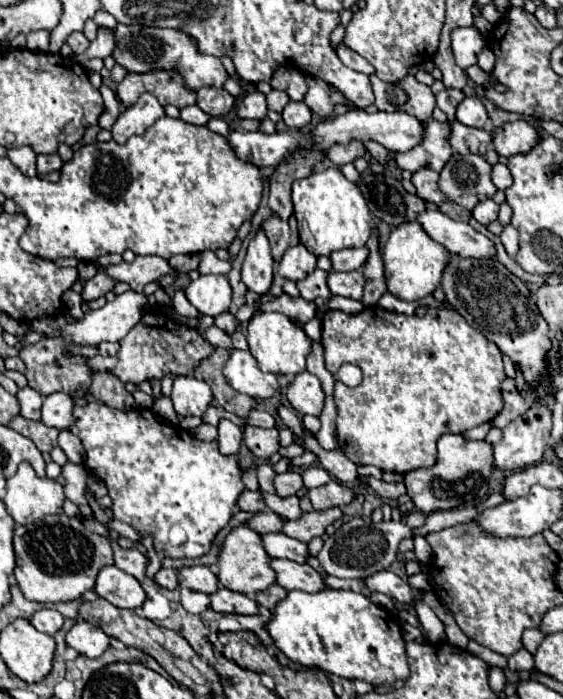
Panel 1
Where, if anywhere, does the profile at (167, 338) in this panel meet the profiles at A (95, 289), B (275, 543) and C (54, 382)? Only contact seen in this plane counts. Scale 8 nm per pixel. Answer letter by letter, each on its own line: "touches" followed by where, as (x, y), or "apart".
A: apart
B: apart
C: touches (87, 366)

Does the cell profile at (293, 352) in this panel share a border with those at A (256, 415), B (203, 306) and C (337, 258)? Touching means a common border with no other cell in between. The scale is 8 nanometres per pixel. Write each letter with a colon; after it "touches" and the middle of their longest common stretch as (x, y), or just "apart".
A: apart
B: apart
C: apart

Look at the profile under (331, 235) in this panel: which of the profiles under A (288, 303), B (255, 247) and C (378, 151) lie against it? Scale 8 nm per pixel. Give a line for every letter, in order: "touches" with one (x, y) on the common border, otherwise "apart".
A: apart
B: apart
C: apart

